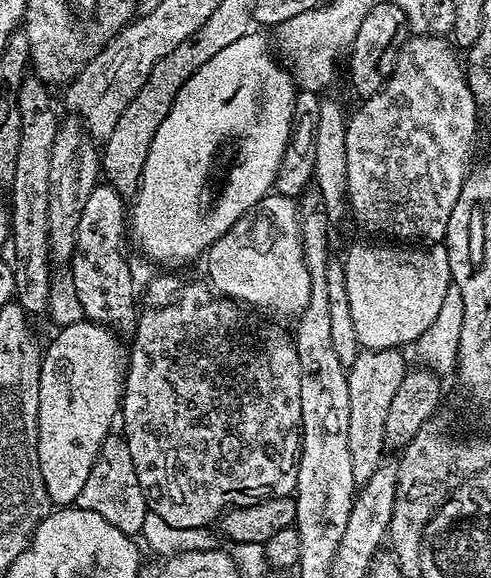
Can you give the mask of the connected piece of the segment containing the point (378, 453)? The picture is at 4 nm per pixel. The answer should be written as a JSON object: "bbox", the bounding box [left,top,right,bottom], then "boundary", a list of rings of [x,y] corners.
{"bbox":[347,347,406,485],"boundary":[[[391,347],[381,351],[361,350],[352,367],[347,368],[348,388],[350,389],[350,465],[354,469],[357,485],[370,481],[386,455],[386,417],[390,404],[406,370],[403,350]]]}

